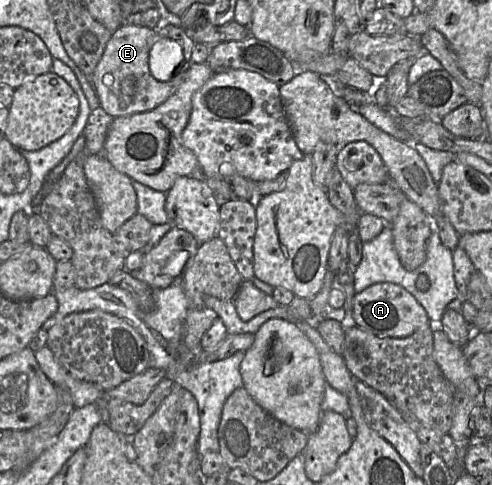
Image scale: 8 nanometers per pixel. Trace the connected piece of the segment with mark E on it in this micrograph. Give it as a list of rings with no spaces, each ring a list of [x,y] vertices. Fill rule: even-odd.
[[[123,24],[111,34],[91,82],[101,107],[112,117],[128,116],[158,107],[174,94],[186,79],[186,71],[179,67],[168,81],[159,81],[152,75],[149,53],[158,36],[156,29]]]

